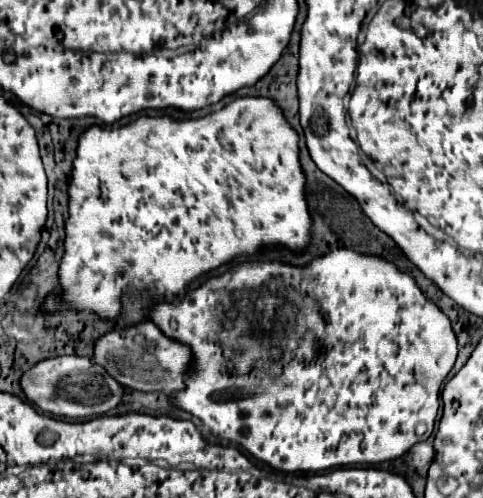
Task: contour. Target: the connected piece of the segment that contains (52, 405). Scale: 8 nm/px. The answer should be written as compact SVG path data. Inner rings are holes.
M54 357L40 361L22 377L22 389L30 401L34 401L42 411L52 413L56 417L92 417L104 415L114 409L122 397L124 387L104 371L98 363L92 363L88 357Z

